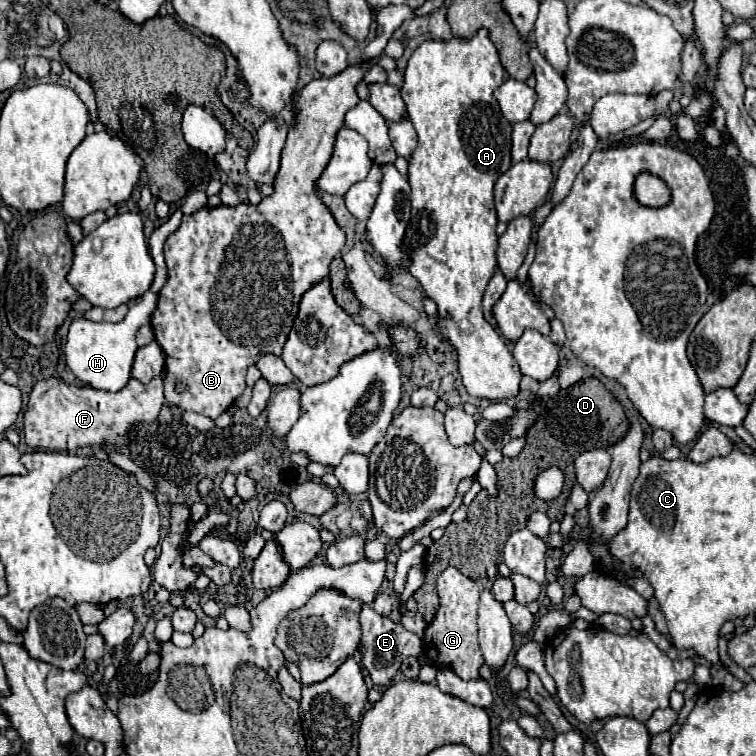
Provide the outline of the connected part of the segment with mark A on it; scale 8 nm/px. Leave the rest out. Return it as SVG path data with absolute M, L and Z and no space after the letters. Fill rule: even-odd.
M479 30L471 40L453 38L449 42L423 42L411 54L401 98L419 134L419 144L409 158L411 220L403 236L403 252L411 256L407 270L421 284L423 296L437 304L437 330L457 350L457 368L463 386L471 396L487 400L513 398L519 392L519 364L507 350L495 328L483 318L483 292L497 268L497 212L493 206L493 186L511 166L511 124L503 118L493 90L505 82L505 68L487 30Z

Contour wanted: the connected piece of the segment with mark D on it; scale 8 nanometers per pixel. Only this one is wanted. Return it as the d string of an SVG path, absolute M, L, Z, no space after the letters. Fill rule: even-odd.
M583 378L577 384L573 384L567 390L561 390L553 400L545 404L543 418L537 420L537 424L531 428L531 432L525 438L525 446L515 458L503 458L499 464L495 464L501 494L497 500L491 500L485 490L481 490L471 506L467 508L467 518L463 522L451 523L445 528L445 534L441 540L435 540L427 552L425 552L425 584L415 592L419 614L427 620L427 624L433 620L439 604L437 604L436 580L437 576L447 566L457 566L463 570L463 564L459 564L461 558L471 558L477 554L483 560L483 566L487 570L487 576L497 574L497 566L503 562L503 544L511 536L511 532L517 532L527 526L527 520L533 512L541 510L551 520L561 520L563 506L571 494L573 488L573 460L585 452L595 448L607 448L615 442L619 442L629 428L629 422L625 418L625 412L621 404L613 398L613 394L597 380L597 378ZM557 466L565 474L565 484L561 494L555 500L543 502L535 496L535 478L551 468ZM479 500L479 502L477 502Z

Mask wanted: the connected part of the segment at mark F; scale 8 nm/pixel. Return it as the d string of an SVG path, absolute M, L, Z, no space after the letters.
M135 378L119 392L95 390L91 386L69 386L63 380L41 380L33 386L29 408L25 412L25 442L33 448L77 450L91 444L121 446L121 440L135 422L155 422L163 406L163 382L153 378L143 384Z

